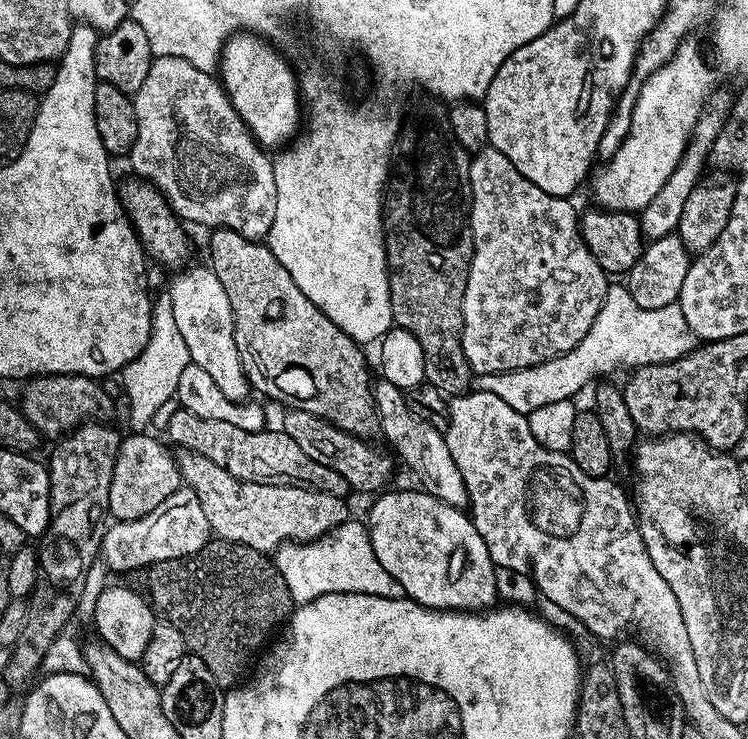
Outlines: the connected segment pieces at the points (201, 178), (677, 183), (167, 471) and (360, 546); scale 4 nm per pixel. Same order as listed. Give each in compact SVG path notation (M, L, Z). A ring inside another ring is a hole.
M157 56L152 61L150 70L146 73L146 78L142 81L142 86L131 97L134 119L137 122L137 136L134 138L132 149L129 150L126 160L132 163L132 168L137 177L146 180L154 185L160 193L168 199L168 205L172 207L173 212L180 217L181 221L192 224L205 224L208 230L218 228L229 228L242 238L263 241L272 231L274 222L274 210L278 206L278 194L274 186L274 170L272 169L272 160L269 153L261 145L256 143L252 137L251 130L242 122L242 118L234 110L234 106L228 101L228 95L224 92L224 86L213 73L198 70L198 66L190 66L186 58L174 58L173 56Z
M719 96L709 99L705 112L701 114L694 126L686 150L682 154L674 174L670 174L666 186L662 186L662 190L658 190L658 194L654 194L654 198L650 198L648 205L639 213L640 229L644 231L644 235L649 241L676 232L678 222L682 218L682 210L686 206L686 198L690 198L690 194L696 189L696 185L701 183L703 176L700 175L703 174L704 167L706 169L709 167L714 138L718 138L730 107L729 97Z
M148 434L125 435L120 442L120 449L114 462L114 478L110 478L110 502L108 510L113 521L137 520L154 506L162 506L170 494L174 494L182 487L180 471L176 465L175 455L163 439L155 440ZM168 447L168 448L167 448Z
M349 518L315 542L289 542L274 553L276 568L290 586L293 605L308 604L326 594L374 594L382 598L404 596L402 586L378 562L370 534L363 523Z

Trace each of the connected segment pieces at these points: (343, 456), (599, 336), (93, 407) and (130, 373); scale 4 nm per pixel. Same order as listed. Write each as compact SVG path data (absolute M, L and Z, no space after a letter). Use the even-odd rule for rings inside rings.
M299 406L293 407L293 412L284 416L282 432L283 435L294 438L294 443L302 449L302 454L306 454L309 462L337 472L356 492L376 494L391 485L388 483L392 480L393 457L383 447L375 448L367 439L350 434L328 420L323 420L321 416L310 414Z
M612 286L604 296L590 330L586 330L586 338L582 338L574 350L538 366L485 376L482 386L485 391L497 394L514 410L528 415L541 406L573 399L584 384L591 385L597 378L607 377L604 376L607 372L616 372L619 368L635 370L647 364L665 364L687 356L693 348L694 337L686 326L679 303L662 306L662 310L642 310L627 287Z
M34 376L23 385L24 393L18 399L18 407L33 424L41 437L63 437L81 424L100 422L112 412L112 400L104 393L103 383L91 376Z
M167 294L155 297L152 306L152 329L150 338L138 354L129 364L122 369L124 376L124 392L128 395L128 400L136 404L140 412L149 412L156 416L171 401L178 390L178 378L182 378L182 370L186 363L186 353L184 343L178 334L178 326L174 319L174 306L170 306L170 298Z

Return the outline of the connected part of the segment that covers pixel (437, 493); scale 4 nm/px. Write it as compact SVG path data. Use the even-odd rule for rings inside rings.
M377 379L372 397L376 400L376 413L380 415L380 432L388 439L387 447L395 453L398 460L400 455L401 462L416 475L416 480L420 483L417 485L450 506L467 509L469 502L466 482L462 478L462 470L454 466L454 454L450 454L450 446L446 446L444 432L430 426L430 422L422 422L422 418L410 411L410 406L406 406L405 389L394 386L394 382Z

